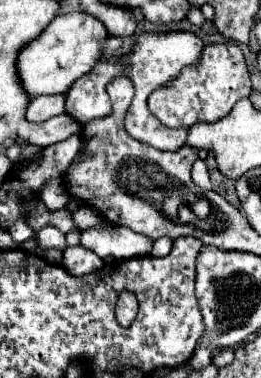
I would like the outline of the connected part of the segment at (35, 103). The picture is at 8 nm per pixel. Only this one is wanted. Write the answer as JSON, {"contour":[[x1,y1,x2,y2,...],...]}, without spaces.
{"contour":[[44,95,30,99,30,105,26,109,26,119,40,123,50,117,62,115,64,113,64,97,62,95]]}

